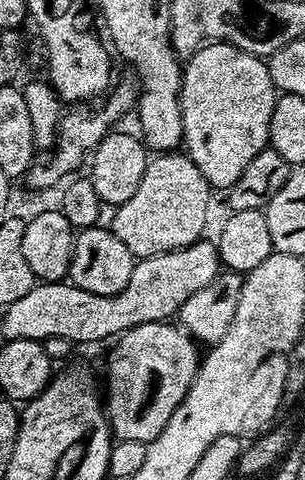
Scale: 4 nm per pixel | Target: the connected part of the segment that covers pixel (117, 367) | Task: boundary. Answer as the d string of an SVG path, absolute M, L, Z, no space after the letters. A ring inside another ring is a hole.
M161 320L130 328L114 344L115 349L107 356L107 392L105 388L105 411L111 421L114 439L149 442L157 438L161 430L165 430L165 422L169 422L173 410L177 410L177 406L191 389L191 383L195 381L195 373L201 363L201 352L198 352L200 349L193 337L178 323Z

